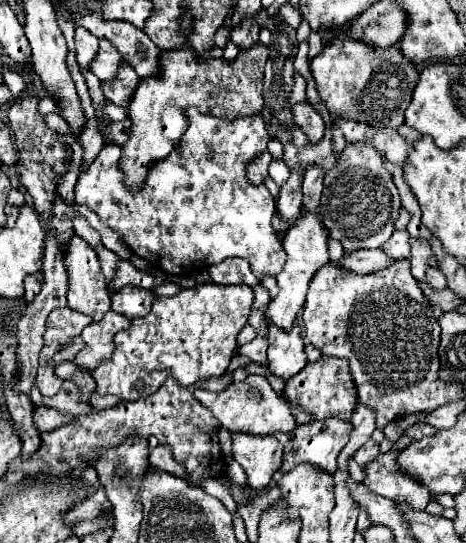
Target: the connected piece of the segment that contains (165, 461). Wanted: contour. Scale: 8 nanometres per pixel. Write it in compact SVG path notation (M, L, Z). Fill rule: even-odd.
M159 445L149 453L149 467L159 469L159 471L169 471L169 473L175 473L179 477L185 477L183 467L173 459L171 449L165 447L165 445Z

